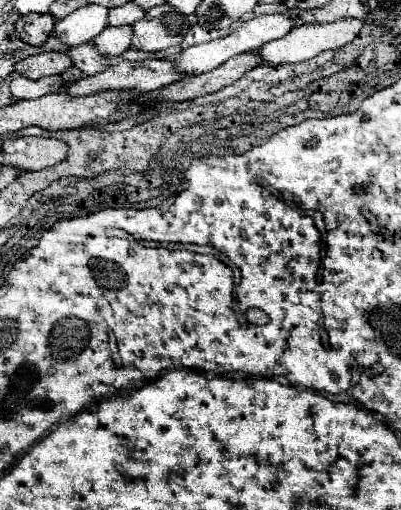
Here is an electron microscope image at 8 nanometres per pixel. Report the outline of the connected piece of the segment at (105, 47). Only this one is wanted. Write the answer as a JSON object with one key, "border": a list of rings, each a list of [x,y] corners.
{"border":[[[129,25],[107,27],[105,31],[101,31],[101,35],[97,35],[97,39],[93,39],[93,45],[103,57],[117,57],[131,47],[131,35],[133,29]]]}

